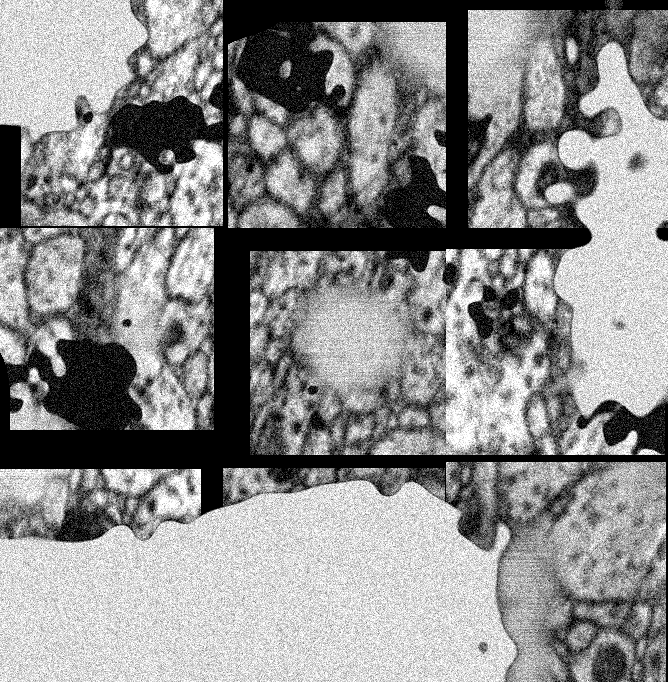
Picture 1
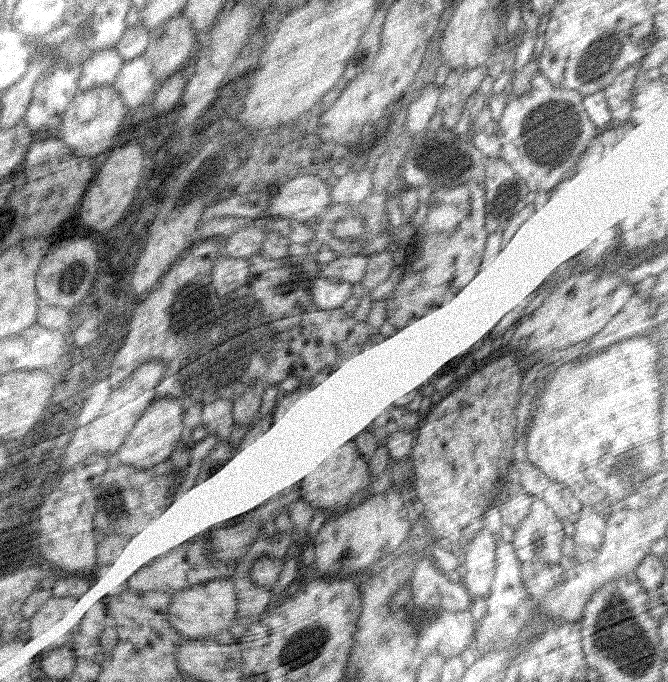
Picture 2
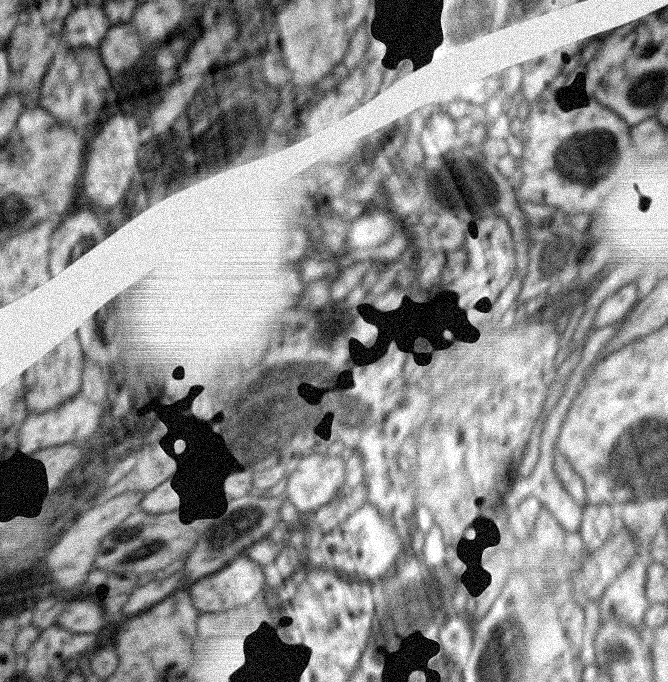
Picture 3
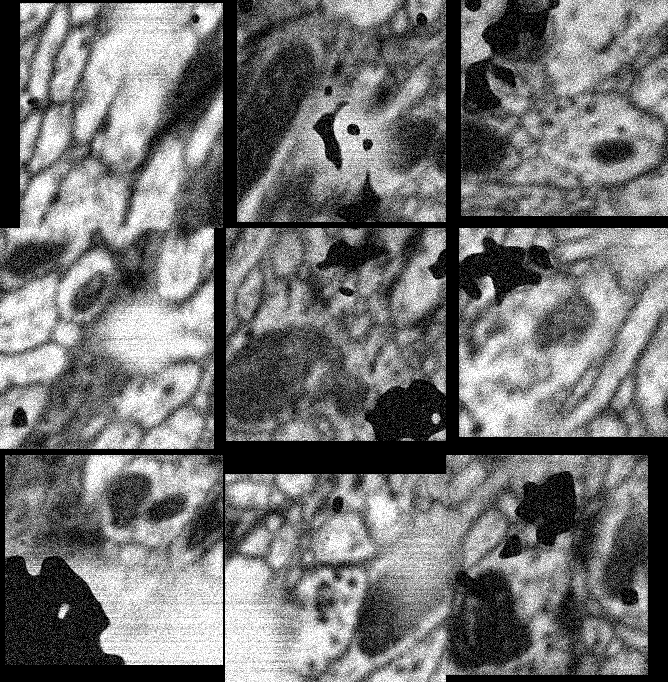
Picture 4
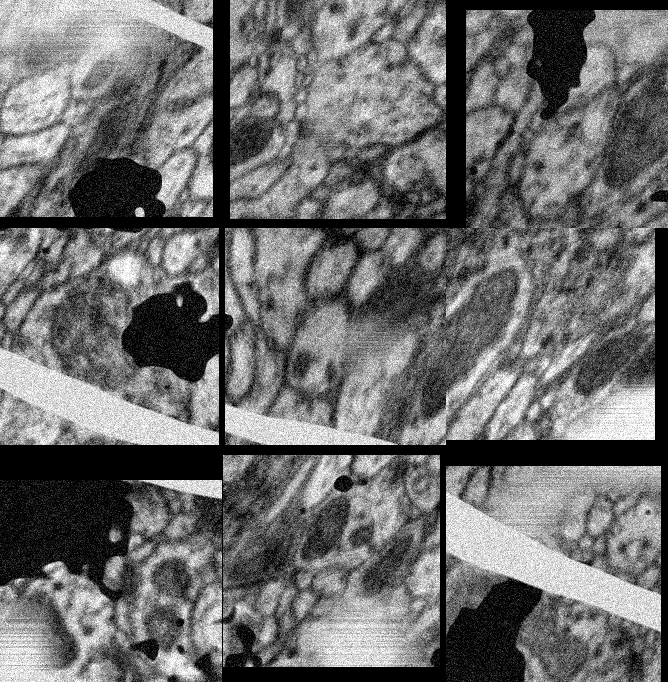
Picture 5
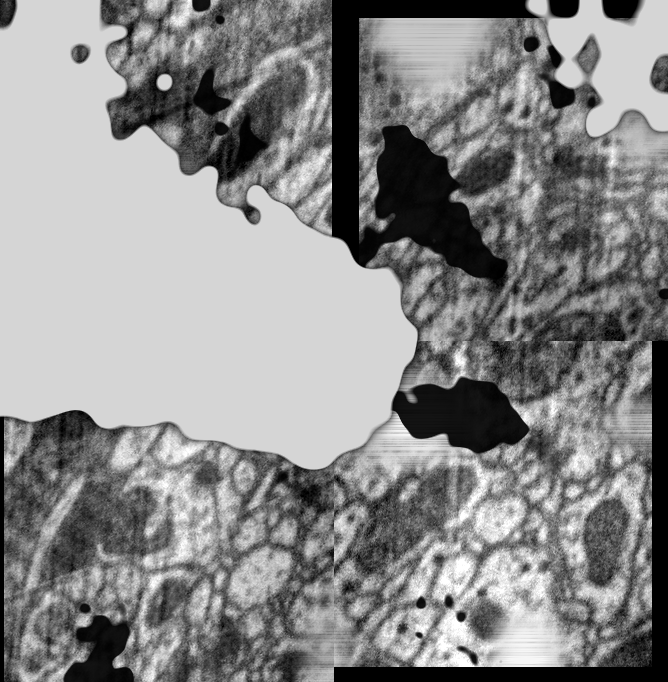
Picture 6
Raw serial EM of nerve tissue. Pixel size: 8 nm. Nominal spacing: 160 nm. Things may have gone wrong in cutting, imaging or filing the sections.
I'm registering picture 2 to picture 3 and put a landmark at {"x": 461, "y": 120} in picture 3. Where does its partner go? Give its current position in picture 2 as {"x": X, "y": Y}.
{"x": 450, "y": 83}

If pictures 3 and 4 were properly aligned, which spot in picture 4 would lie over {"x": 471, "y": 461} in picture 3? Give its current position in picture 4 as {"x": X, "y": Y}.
{"x": 492, "y": 420}

